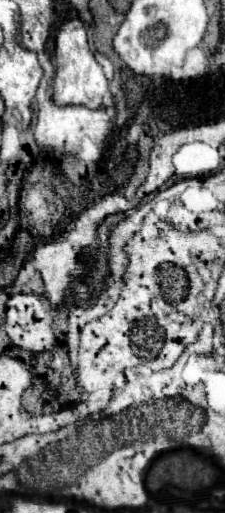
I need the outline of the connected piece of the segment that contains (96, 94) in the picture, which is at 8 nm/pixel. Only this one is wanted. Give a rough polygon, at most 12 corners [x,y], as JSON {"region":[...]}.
{"region":[[80,19],[56,35],[54,103],[102,107],[108,79]]}

